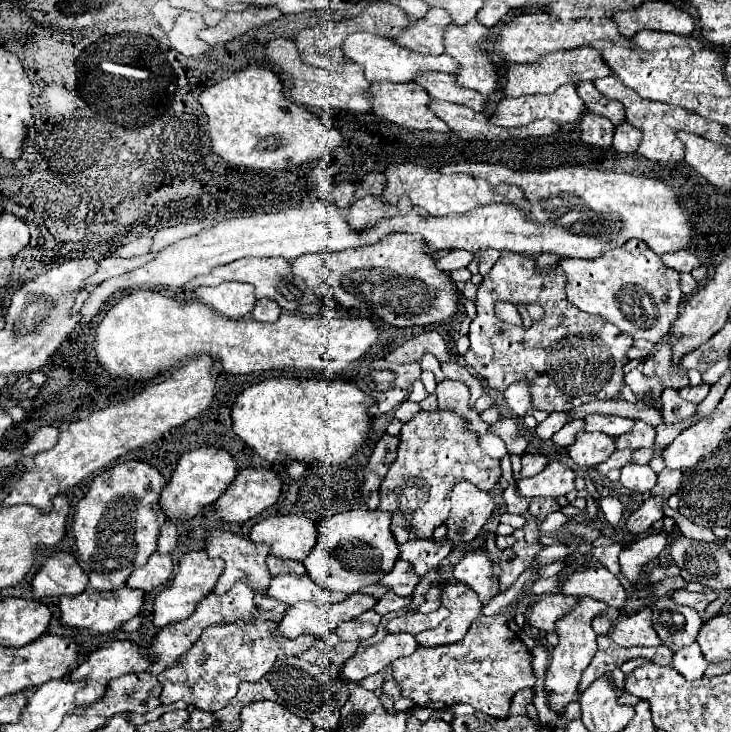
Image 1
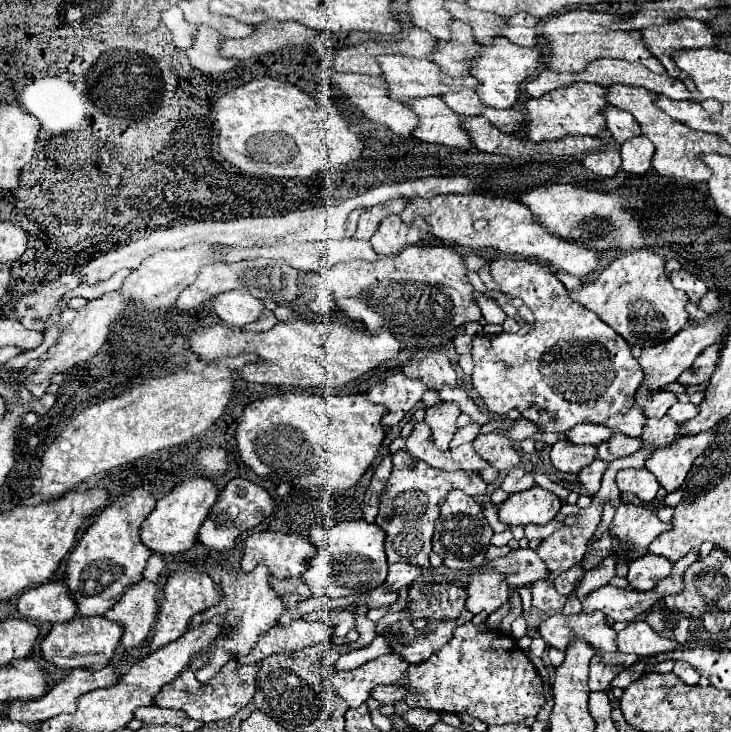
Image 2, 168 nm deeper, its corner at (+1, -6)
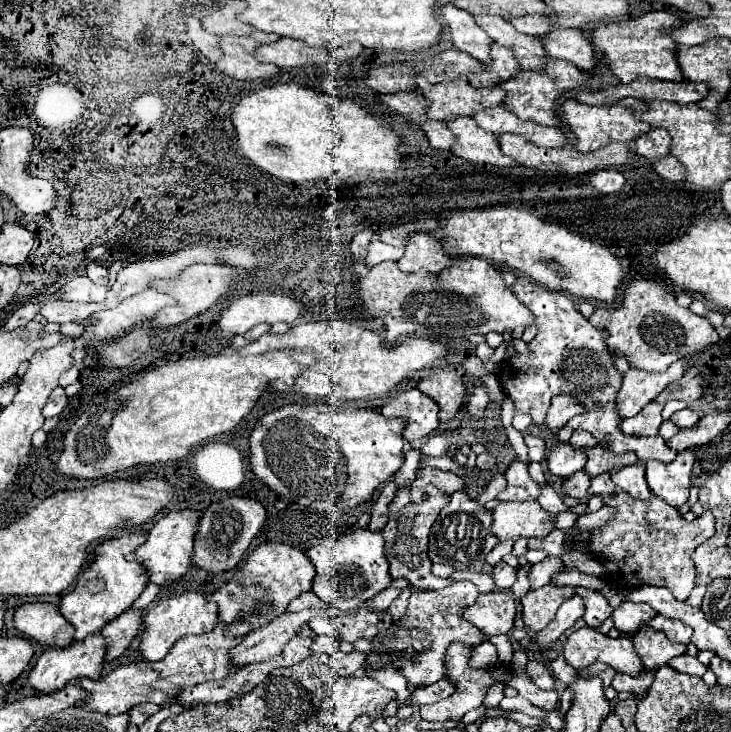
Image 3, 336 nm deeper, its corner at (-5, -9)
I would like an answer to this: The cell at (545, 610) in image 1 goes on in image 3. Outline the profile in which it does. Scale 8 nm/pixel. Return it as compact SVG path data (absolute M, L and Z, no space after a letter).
M584 627L568 637L564 657L574 669L584 669L592 665L592 661L602 661L616 669L616 673L626 673L630 677L638 677L644 671L640 655L632 649L632 641L628 637L610 639L592 627Z

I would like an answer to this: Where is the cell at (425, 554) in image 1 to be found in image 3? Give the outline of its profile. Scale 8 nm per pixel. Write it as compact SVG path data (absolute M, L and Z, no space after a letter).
M396 579L396 581L392 581L392 585L390 585L388 589L380 591L376 597L372 597L372 599L368 601L368 605L372 605L372 607L378 609L378 611L386 611L386 607L388 607L388 605L400 595L400 591L406 589L406 587L408 587L408 581Z

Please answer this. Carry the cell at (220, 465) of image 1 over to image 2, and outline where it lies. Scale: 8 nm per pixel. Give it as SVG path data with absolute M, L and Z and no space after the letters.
M190 476L178 482L164 498L158 500L156 508L140 526L142 542L150 550L160 552L160 554L180 554L180 552L190 550L192 544L196 542L202 522L208 518L208 514L214 508L218 494L220 494L218 486L212 482L212 478L206 478L206 476Z

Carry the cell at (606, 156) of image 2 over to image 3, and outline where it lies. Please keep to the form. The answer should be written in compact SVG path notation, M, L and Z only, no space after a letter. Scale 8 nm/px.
M600 169L590 175L590 185L602 195L612 195L622 189L624 175L618 173L616 169Z

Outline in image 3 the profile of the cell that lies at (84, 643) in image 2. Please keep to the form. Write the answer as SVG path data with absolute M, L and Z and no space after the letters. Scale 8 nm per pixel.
M100 633L92 635L92 637L86 637L84 641L78 641L76 645L72 643L70 647L66 649L48 649L44 651L34 669L28 673L28 683L42 695L48 695L48 693L54 693L54 691L60 691L64 687L64 683L76 679L76 677L88 677L88 679L96 679L100 677L100 671L102 671L102 663L104 663L104 637Z

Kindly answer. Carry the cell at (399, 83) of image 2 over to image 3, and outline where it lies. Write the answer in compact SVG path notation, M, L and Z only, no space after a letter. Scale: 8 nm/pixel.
M416 77L422 95L432 103L428 117L436 121L452 121L456 117L472 117L480 109L504 103L504 89L476 89L466 81L460 83L438 83L430 85L422 77Z

